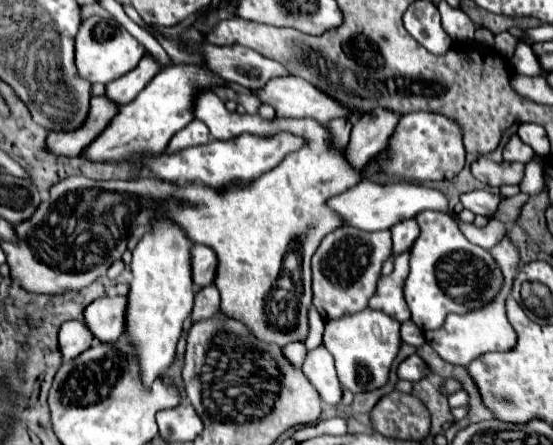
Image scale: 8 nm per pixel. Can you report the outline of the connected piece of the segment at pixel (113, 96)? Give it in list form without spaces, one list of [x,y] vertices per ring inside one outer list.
[[[143,57],[141,63],[133,71],[129,71],[129,75],[123,75],[121,79],[115,79],[113,83],[107,85],[105,97],[115,105],[125,105],[133,101],[143,91],[145,83],[149,83],[149,79],[153,79],[153,75],[157,73],[159,73],[159,65],[155,63],[155,59]]]

